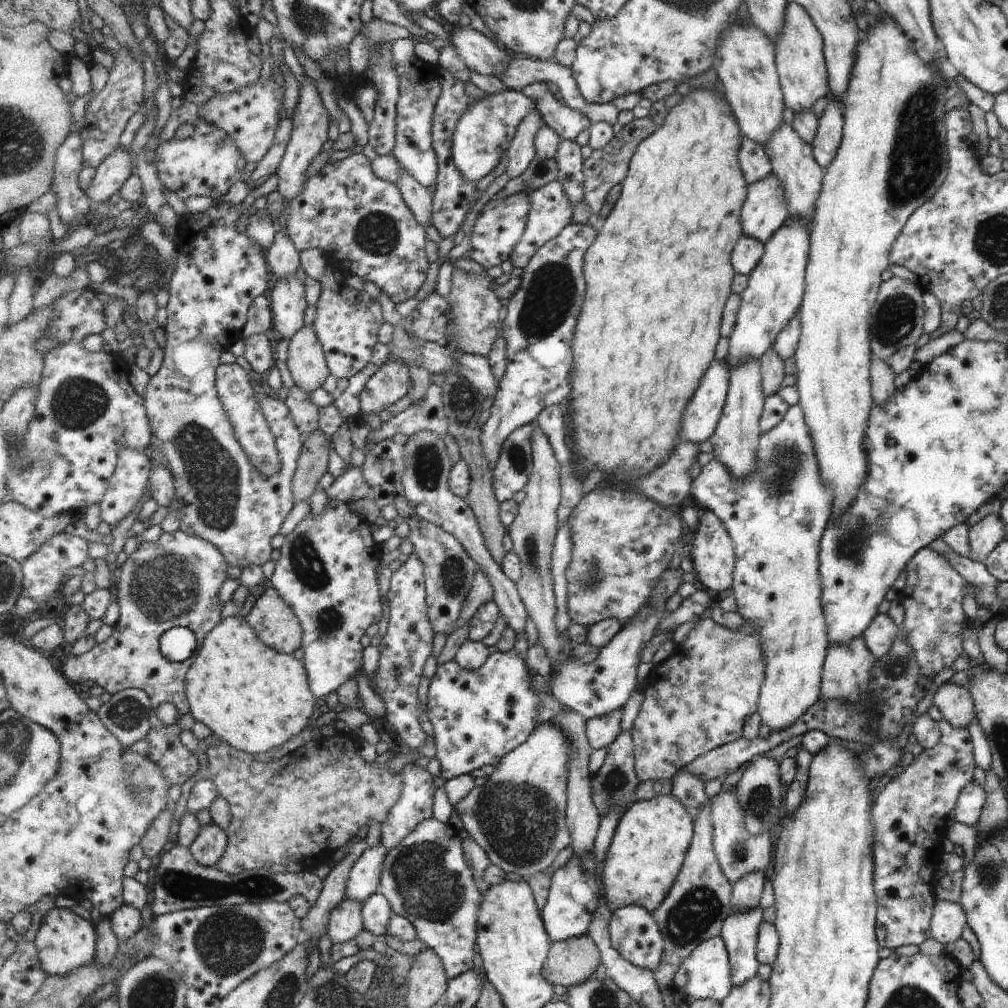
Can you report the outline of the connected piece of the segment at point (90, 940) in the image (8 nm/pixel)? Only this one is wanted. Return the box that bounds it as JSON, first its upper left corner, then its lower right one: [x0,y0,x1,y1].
[34,902,98,975]

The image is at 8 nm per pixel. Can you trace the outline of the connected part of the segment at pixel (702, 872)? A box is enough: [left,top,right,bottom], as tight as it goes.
[654,804,734,987]

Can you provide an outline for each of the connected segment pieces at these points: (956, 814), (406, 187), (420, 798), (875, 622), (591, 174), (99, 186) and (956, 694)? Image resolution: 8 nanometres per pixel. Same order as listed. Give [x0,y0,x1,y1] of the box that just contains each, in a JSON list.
[[953,779,985,828],[396,167,433,225],[381,762,435,850],[860,613,899,659],[584,117,660,214],[85,147,133,204],[932,683,973,728]]

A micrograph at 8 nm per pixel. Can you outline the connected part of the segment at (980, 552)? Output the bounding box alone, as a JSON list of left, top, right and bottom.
[968,514,1005,563]

